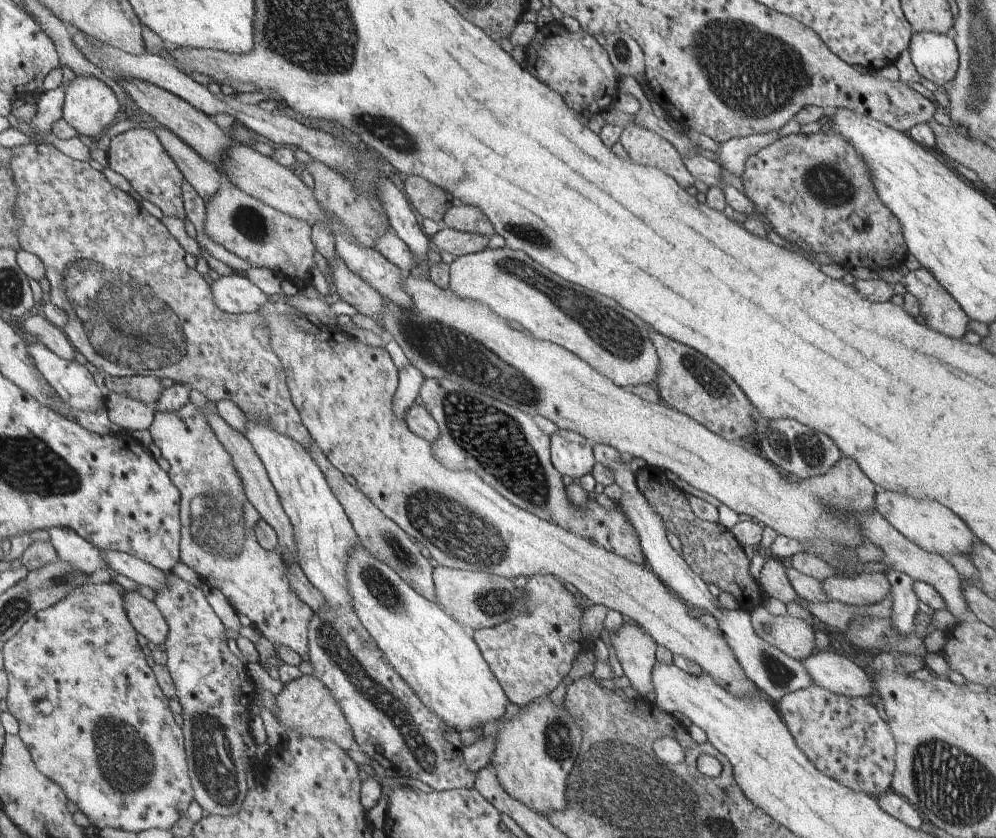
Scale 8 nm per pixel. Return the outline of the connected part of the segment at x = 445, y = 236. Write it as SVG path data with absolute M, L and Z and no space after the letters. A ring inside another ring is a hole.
M446 227L431 237L430 242L435 250L446 250L446 252L450 252L454 257L457 257L488 248L490 238Z

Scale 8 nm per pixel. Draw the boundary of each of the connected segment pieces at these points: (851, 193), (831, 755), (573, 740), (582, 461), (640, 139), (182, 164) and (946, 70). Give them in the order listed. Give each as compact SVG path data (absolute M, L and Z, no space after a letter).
M832 130L814 135L791 134L774 141L747 158L740 178L741 189L755 204L755 210L773 230L804 250L829 254L835 262L850 269L856 266L879 271L904 264L907 244L898 219L880 201L869 170L856 149Z
M814 684L786 693L774 703L796 744L821 773L853 791L862 791L876 799L891 789L896 741L890 725L865 698L839 695Z
M548 696L545 698L538 698L534 702L529 703L529 708L526 710L520 710L513 719L509 722L502 722L498 725L498 733L495 736L496 746L495 751L493 752L493 757L491 758L490 764L492 764L495 773L498 777L498 782L502 785L502 788L505 788L505 791L511 796L514 797L517 801L520 801L522 804L525 804L530 810L533 810L536 814L542 815L548 818L550 812L558 812L560 809L565 809L567 807L566 796L566 778L569 777L570 770L574 766L574 760L576 760L576 752L580 750L581 746L581 729L579 728L577 720L572 719L568 711L563 707L556 706L556 703L553 704Z
M559 429L550 438L551 461L562 476L580 478L593 470L593 447L581 434Z
M631 123L628 128L623 129L619 141L635 163L663 170L683 189L694 185L695 179L668 139Z
M163 125L150 130L157 134L165 151L173 158L190 186L198 192L205 202L214 193L217 193L223 178L212 163L205 161L183 140L180 140L179 136Z
M930 31L913 33L907 49L920 76L938 86L952 82L960 62L954 39Z

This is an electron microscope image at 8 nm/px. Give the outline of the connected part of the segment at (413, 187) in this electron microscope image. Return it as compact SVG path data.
M408 175L404 188L407 199L418 214L436 222L442 221L445 212L455 203L450 193L418 175Z

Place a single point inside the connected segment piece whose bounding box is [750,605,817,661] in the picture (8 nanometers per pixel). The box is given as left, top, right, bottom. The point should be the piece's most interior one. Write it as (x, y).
(795, 637)

